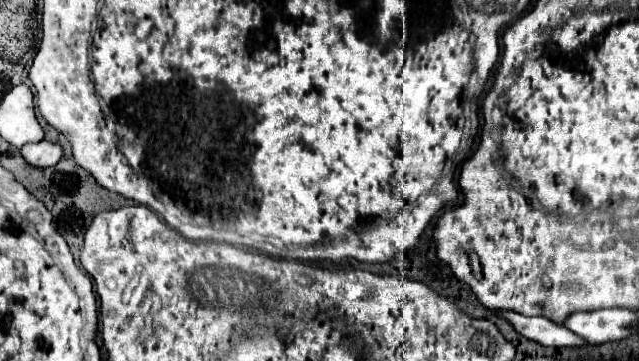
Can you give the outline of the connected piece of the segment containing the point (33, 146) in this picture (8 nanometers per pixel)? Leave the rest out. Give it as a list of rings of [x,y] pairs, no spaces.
[[[39,141],[39,143],[27,143],[27,145],[23,145],[19,149],[19,153],[33,167],[51,167],[51,165],[55,165],[61,159],[63,149],[57,143]]]

